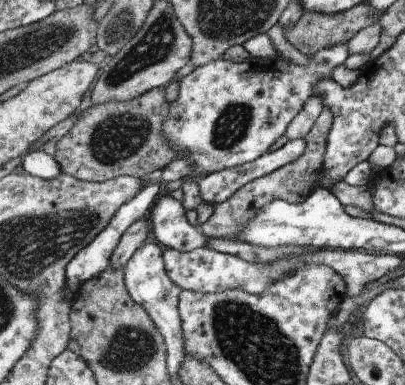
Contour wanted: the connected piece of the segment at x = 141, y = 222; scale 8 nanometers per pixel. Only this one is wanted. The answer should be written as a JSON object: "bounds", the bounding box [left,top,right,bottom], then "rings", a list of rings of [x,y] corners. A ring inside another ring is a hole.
{"bounds":[110,217,151,270],"rings":[[[147,217],[138,219],[134,224],[131,224],[130,228],[122,234],[118,246],[114,248],[114,252],[110,256],[110,266],[116,268],[116,270],[118,268],[123,270],[130,257],[134,256],[134,252],[144,244],[144,241],[148,238],[148,233],[151,231]]]}

